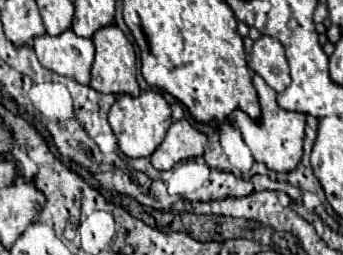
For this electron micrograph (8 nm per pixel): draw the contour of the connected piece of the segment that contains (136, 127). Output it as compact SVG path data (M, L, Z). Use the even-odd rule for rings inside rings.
M145 91L139 97L121 95L109 111L109 125L117 137L117 145L127 157L149 157L165 139L167 129L171 127L171 109L161 93Z

